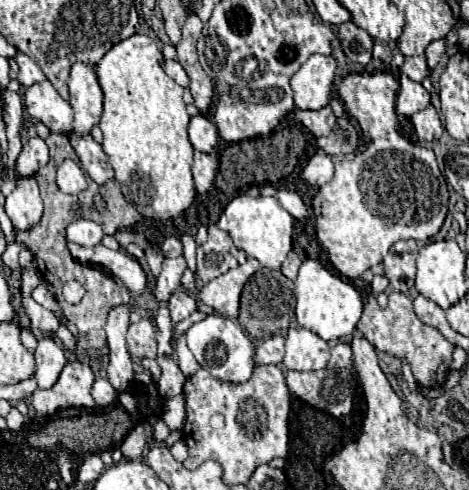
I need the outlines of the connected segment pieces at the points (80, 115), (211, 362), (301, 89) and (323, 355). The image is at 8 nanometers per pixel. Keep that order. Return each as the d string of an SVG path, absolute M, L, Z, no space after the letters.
M74 63L68 79L70 99L68 103L74 109L74 133L88 135L94 125L98 125L102 115L102 89L96 79L94 69L88 69L84 63Z
M212 313L204 321L194 323L186 331L186 339L188 339L188 347L194 353L200 367L206 369L212 377L234 381L234 383L244 383L244 381L250 379L252 369L254 369L254 363L252 363L254 343L242 331L242 327L236 321L232 321L232 319L224 317L224 315Z
M312 55L292 77L294 103L298 109L322 109L330 101L336 75L336 59Z
M290 327L286 335L284 367L296 371L316 371L324 369L330 357L330 343L316 337L310 329Z

